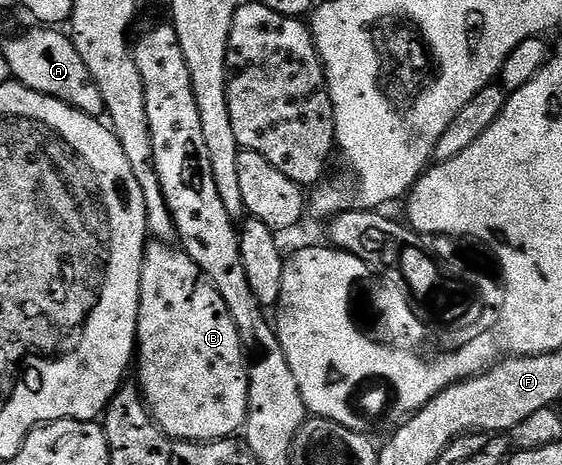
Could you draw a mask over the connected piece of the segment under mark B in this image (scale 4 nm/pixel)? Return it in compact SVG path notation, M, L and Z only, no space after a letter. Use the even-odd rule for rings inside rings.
M151 240L146 246L140 303L136 384L161 429L177 441L224 441L246 424L248 358L220 291L181 248Z

